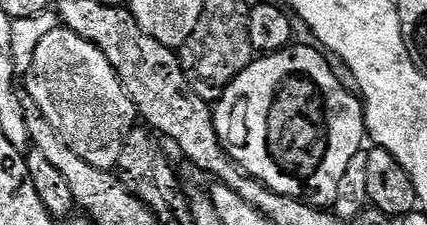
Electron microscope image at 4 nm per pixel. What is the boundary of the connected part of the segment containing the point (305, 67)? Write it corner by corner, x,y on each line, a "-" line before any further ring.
292,45
252,58
246,69
223,88
223,96
214,104
213,114
227,154
246,174
279,195
327,209
335,202
349,161
360,154
363,139
365,143
365,112
360,96
346,91
341,81
337,81
328,56
318,46
310,46

